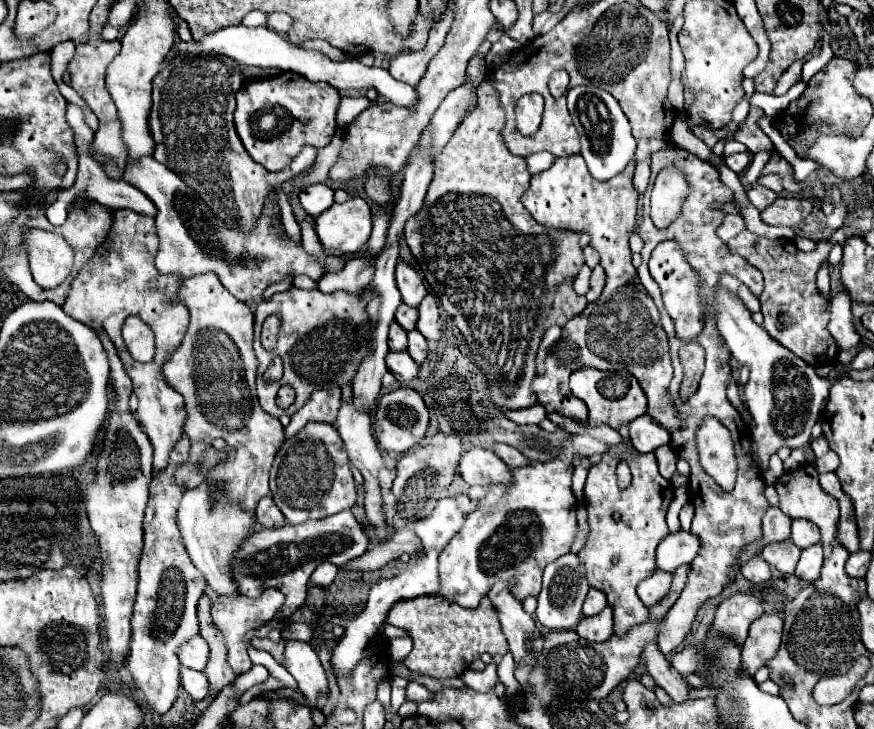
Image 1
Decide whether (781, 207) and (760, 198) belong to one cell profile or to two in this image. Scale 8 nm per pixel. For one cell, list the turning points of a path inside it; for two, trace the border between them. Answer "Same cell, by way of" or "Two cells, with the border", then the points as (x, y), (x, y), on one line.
Two cells, with the border (761, 211), (765, 210), (768, 206), (770, 206), (770, 204), (772, 204), (772, 202), (774, 202), (774, 200), (776, 200), (778, 196)

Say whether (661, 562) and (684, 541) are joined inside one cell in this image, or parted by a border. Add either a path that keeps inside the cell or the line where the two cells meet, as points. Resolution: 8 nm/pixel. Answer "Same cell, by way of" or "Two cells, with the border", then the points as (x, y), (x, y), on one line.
Same cell, by way of (673, 545)

